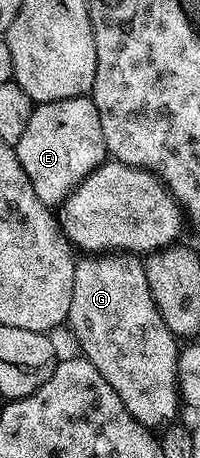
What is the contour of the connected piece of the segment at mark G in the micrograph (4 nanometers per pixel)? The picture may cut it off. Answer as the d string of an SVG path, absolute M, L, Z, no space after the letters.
M103 252L98 256L83 256L75 263L73 272L73 296L67 313L67 322L79 341L82 357L105 376L105 384L121 396L121 404L137 421L148 428L164 427L181 407L181 399L175 380L175 368L179 360L180 343L173 332L161 320L153 292L149 292L149 280L145 280L143 258L131 252Z

